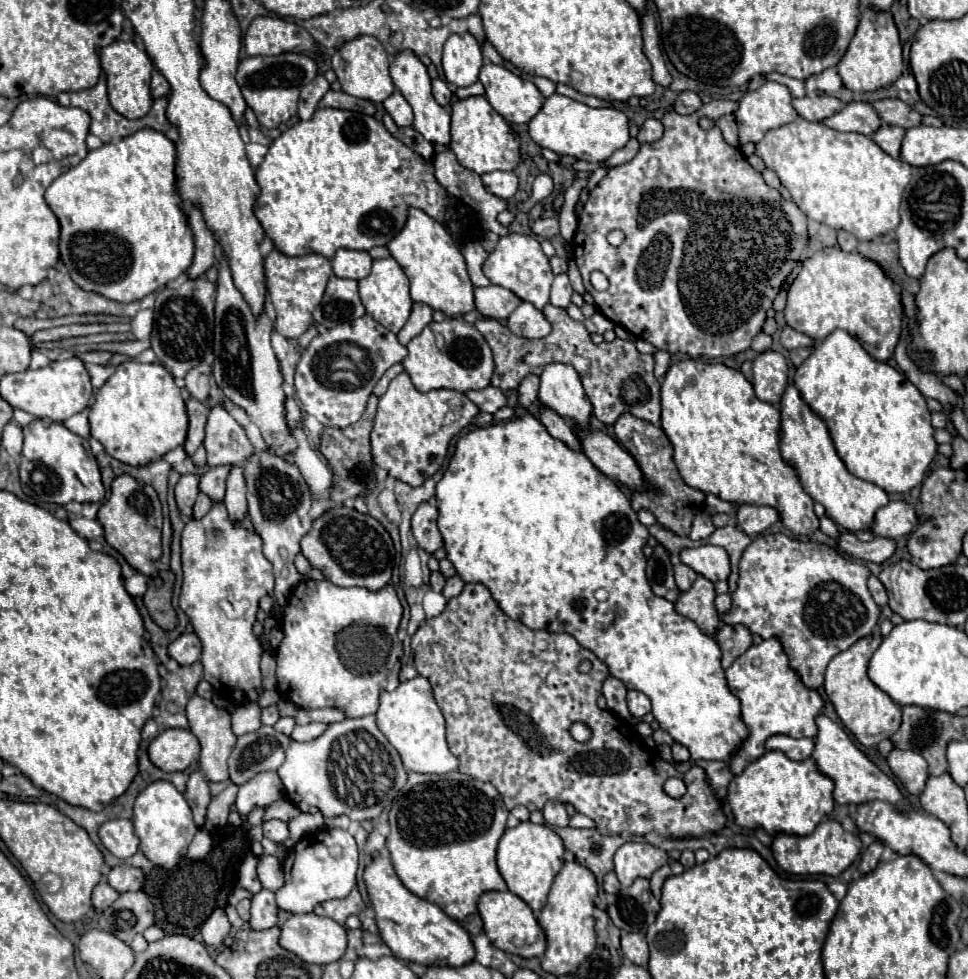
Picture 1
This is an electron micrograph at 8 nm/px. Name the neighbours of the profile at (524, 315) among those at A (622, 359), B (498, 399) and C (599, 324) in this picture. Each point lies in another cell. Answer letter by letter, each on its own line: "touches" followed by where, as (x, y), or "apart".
A: touches (531, 338)
B: apart
C: apart

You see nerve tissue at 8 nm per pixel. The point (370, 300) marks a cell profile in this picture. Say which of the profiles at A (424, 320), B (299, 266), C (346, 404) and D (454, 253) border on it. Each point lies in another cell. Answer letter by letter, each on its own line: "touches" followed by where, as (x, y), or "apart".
A: touches (406, 320)
B: apart
C: touches (380, 324)
D: touches (404, 275)

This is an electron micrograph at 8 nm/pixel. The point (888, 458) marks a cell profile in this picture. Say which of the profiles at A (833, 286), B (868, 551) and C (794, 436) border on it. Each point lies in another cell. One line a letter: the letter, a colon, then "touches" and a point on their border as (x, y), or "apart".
A: touches (857, 340)
B: apart
C: touches (833, 443)

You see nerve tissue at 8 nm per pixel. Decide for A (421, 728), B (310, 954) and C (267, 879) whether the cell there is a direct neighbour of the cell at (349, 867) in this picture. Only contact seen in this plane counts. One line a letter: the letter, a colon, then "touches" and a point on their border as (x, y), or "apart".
A: apart
B: touches (301, 913)
C: touches (283, 876)

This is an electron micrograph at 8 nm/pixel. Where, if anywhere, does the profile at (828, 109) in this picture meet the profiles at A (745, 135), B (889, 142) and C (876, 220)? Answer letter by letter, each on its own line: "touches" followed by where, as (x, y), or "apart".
A: touches (794, 107)
B: apart
C: touches (809, 119)

